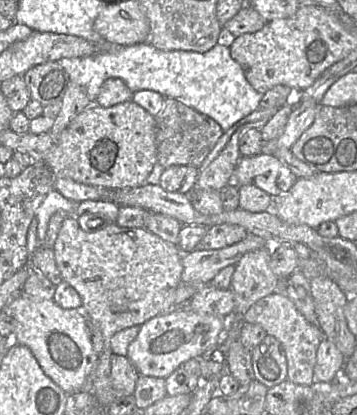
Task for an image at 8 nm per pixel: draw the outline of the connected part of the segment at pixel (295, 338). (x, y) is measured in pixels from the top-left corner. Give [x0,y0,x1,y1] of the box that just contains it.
[243,291,324,385]

